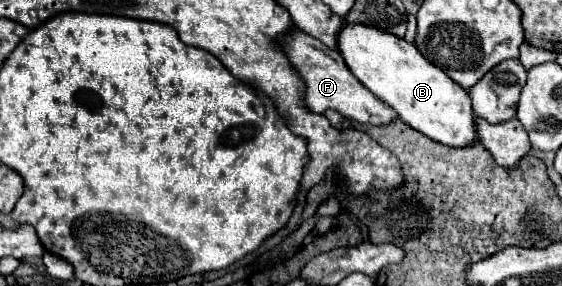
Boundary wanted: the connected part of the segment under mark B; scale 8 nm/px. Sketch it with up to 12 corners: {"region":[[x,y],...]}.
{"region":[[345,22],[351,74],[407,126],[477,138],[467,92],[411,42]]}

